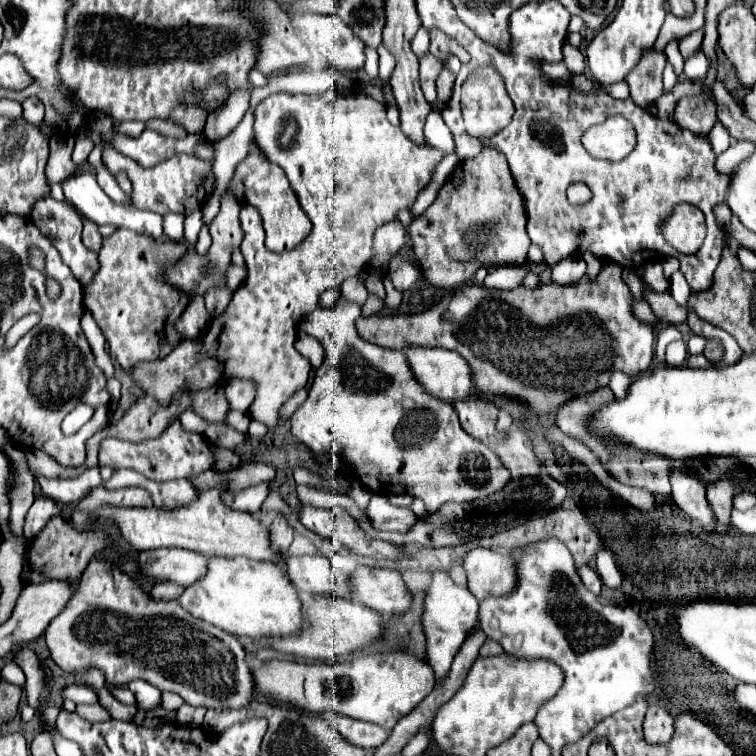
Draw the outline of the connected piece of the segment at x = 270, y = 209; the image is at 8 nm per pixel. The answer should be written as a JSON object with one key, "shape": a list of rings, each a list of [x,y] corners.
{"shape":[[[250,148],[248,156],[238,162],[238,166],[234,168],[234,176],[228,184],[228,194],[232,194],[238,204],[250,204],[258,208],[260,216],[264,216],[264,230],[270,240],[272,252],[286,252],[296,248],[296,244],[300,244],[310,232],[310,220],[300,208],[300,202],[292,192],[284,170],[266,160],[260,148]]]}

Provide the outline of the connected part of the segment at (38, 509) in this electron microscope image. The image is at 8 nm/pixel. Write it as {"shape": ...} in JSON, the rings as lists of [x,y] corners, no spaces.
{"shape":[[[36,498],[36,502],[32,504],[32,508],[28,510],[26,518],[24,518],[24,536],[28,540],[32,540],[52,516],[58,516],[60,510],[56,508],[56,504],[50,498]]]}

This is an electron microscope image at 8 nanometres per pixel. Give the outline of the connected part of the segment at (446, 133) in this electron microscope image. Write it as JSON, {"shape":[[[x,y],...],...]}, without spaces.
{"shape":[[[430,112],[424,124],[424,138],[430,146],[442,150],[444,154],[454,152],[454,142],[452,142],[452,132],[444,124],[440,112]]]}

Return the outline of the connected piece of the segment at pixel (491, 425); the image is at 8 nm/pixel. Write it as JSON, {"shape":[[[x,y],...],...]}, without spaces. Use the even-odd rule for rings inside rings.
{"shape":[[[472,398],[454,402],[454,410],[460,416],[460,426],[476,440],[484,440],[484,436],[492,436],[496,430],[498,408],[488,398]]]}

